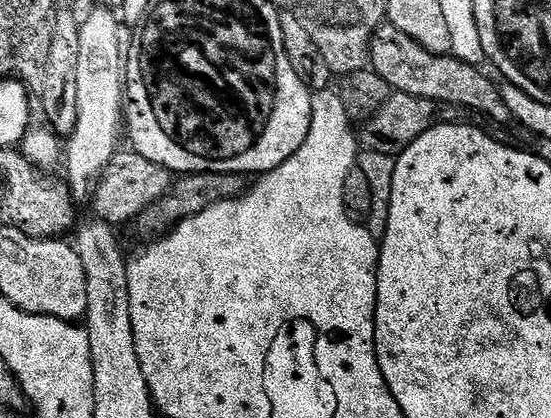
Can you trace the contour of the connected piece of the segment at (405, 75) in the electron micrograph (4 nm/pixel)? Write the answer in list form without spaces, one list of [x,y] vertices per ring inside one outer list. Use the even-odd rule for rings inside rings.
[[[389,23],[380,25],[371,40],[370,68],[374,69],[385,83],[397,93],[413,95],[421,99],[434,101],[436,106],[456,105],[459,109],[468,109],[471,113],[480,113],[497,124],[508,124],[511,112],[503,105],[503,95],[500,86],[494,85],[482,72],[478,65],[470,65],[453,55],[430,53],[405,31],[397,31]]]

